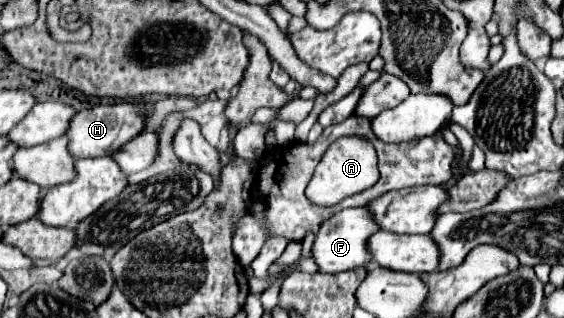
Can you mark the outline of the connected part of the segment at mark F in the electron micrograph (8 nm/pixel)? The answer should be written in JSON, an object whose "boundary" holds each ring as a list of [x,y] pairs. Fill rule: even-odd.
{"boundary":[[[364,207],[358,209],[344,209],[336,215],[332,215],[322,227],[314,241],[312,255],[314,261],[320,267],[320,273],[338,273],[348,271],[354,267],[366,267],[372,263],[372,255],[368,251],[368,239],[372,233],[376,233],[380,225],[372,219],[372,213]]]}

